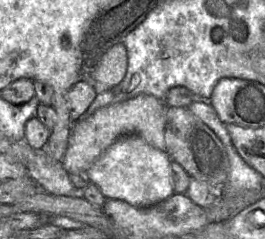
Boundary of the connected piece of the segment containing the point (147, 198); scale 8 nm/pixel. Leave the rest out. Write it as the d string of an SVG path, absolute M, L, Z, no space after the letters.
M138 136L117 139L88 169L90 180L106 197L134 207L159 203L174 194L171 161L166 151L157 149Z

